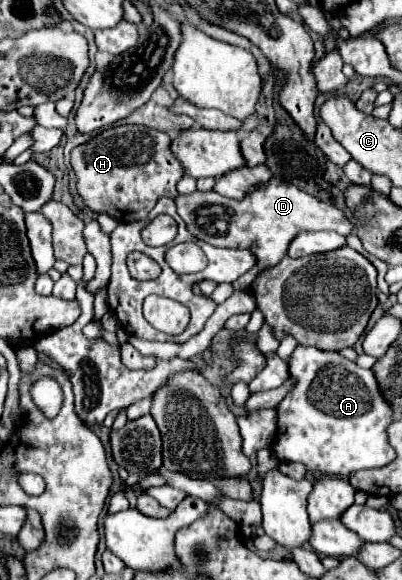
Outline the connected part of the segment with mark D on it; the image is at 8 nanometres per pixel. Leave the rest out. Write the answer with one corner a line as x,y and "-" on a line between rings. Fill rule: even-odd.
270,179
264,187
254,193
248,193
244,199
228,199
218,195
216,191
194,191
190,195
178,195
176,199
178,215
184,219
186,229
196,235
198,239
214,245
214,247
250,247
254,255
258,255
258,263
234,281
234,289
248,289
254,277
270,267
276,265
288,251
288,243
294,239
298,231
336,231
340,235
352,233
352,223
338,211
332,203
318,201
316,197
300,191
294,185
286,185
278,179

